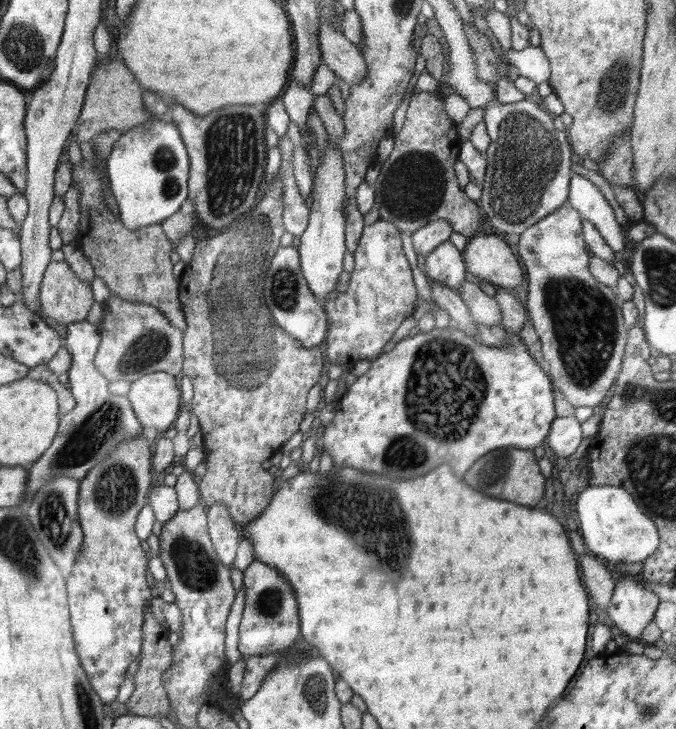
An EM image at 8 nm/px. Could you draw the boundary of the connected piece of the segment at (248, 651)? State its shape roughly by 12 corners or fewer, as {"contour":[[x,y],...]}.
{"contour":[[273,567],[243,570],[238,651],[268,655],[301,636],[298,602]]}

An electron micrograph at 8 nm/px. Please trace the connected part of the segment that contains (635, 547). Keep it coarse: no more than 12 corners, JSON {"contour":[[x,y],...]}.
{"contour":[[588,486],[578,532],[607,564],[652,556],[659,532],[627,490]]}

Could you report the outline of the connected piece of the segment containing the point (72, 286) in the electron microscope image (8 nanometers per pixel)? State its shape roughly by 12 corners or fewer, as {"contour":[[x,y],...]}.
{"contour":[[64,260],[48,263],[43,314],[58,324],[86,320],[95,301]]}

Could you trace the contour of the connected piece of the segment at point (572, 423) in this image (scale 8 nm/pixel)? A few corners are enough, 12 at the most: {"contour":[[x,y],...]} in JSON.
{"contour":[[557,416],[548,433],[550,448],[569,458],[582,442],[581,422]]}

